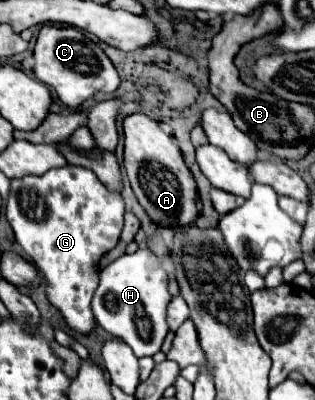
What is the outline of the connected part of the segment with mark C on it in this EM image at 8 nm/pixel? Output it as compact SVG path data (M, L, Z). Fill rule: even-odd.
M48 24L40 28L36 46L34 46L34 74L40 82L54 88L58 98L68 106L76 108L96 92L112 94L120 86L120 78L108 56L102 48L84 36L74 26L60 26Z

